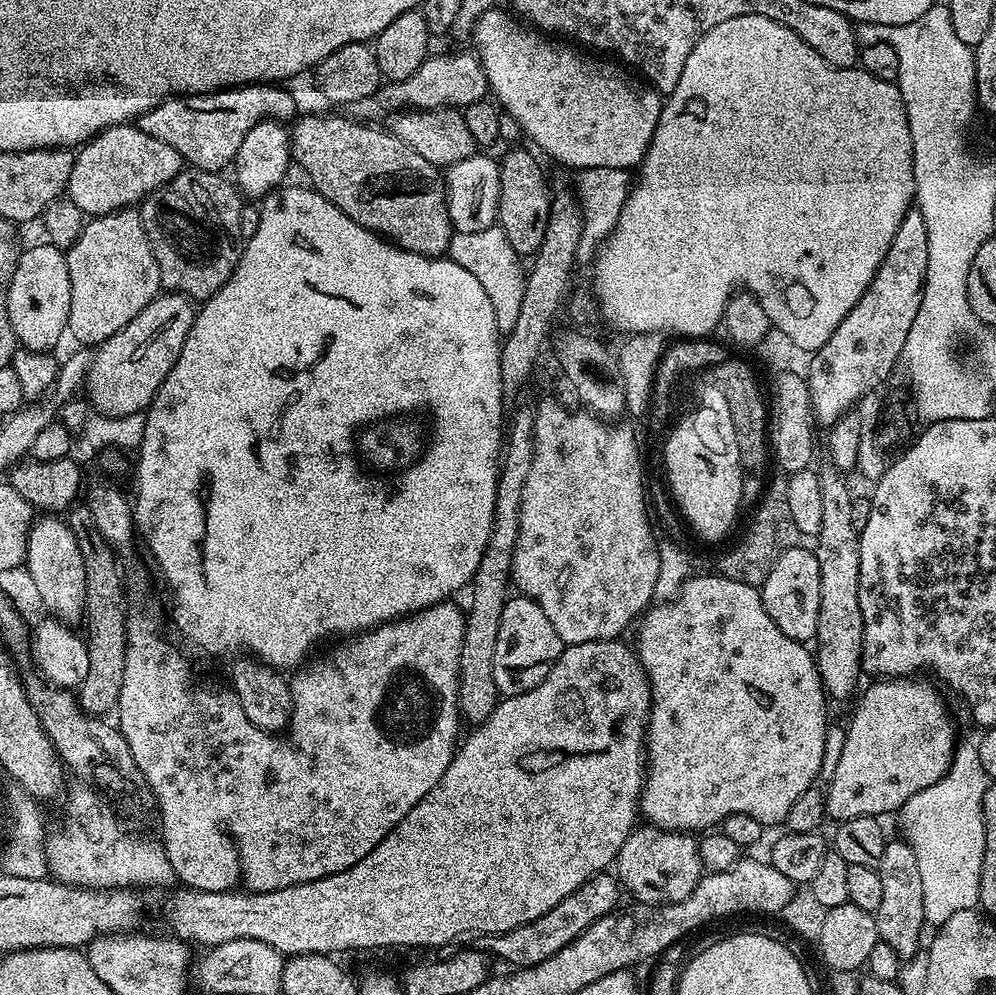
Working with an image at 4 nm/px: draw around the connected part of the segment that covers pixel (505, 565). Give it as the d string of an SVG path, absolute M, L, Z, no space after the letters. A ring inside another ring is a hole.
M485 556L470 581L470 610L464 623L463 646L460 648L459 706L461 717L471 725L485 722L496 708L500 691L494 682L493 658L496 653L502 610L507 607L510 593L512 559Z

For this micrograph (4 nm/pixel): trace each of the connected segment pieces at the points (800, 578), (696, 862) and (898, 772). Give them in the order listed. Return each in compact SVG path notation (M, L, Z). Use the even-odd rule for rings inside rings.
M811 547L788 548L774 562L770 574L760 588L760 597L766 606L766 614L774 618L778 630L801 642L812 642L818 630L818 602L820 601L820 575L818 558Z
M645 823L637 826L622 842L614 861L614 875L623 891L644 906L682 902L698 886L702 875L700 845L695 835L671 832Z
M880 678L855 701L852 721L848 724L848 733L840 744L840 757L832 768L832 781L826 787L826 812L833 821L839 822L859 816L883 817L883 812L895 813L918 790L934 786L946 774L952 764L952 755L956 753L958 739L956 728L948 721L944 713L944 700L940 697L939 687L931 688L923 684L920 678Z

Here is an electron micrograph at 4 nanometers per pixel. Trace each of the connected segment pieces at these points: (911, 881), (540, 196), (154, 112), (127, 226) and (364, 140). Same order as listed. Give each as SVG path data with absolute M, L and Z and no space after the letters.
M903 838L889 839L886 850L882 850L882 862L879 866L882 878L882 906L874 913L878 934L901 958L917 955L921 951L918 946L918 930L926 922L922 906L922 878L918 874L918 858L914 858L914 850Z
M512 146L500 160L500 205L498 226L505 232L510 246L520 258L535 257L546 238L546 222L550 214L553 193L548 192L548 180L544 168L524 149Z
M265 82L222 88L218 92L169 96L138 117L138 127L142 134L150 134L150 138L158 138L158 142L166 142L166 146L174 146L185 165L203 172L223 173L224 167L235 161L242 141L254 126L272 120L292 122L297 119L296 100L284 88L287 87L276 82Z
M135 207L89 219L66 255L72 287L67 331L77 340L77 345L103 344L129 324L161 291L158 262Z
M304 116L291 125L292 128L292 152L296 155L298 163L304 167L304 172L309 176L311 187L315 191L322 193L329 202L334 206L338 206L338 210L342 210L342 214L346 214L354 222L358 222L363 228L368 228L374 234L379 234L387 238L396 247L404 249L405 252L413 252L419 256L443 257L451 246L451 238L454 233L452 223L450 222L450 214L448 213L448 195L444 189L444 178L441 169L435 168L430 162L426 162L426 158L422 158L422 154L417 154L414 150L410 150L410 146L406 146L406 142L402 142L402 138L398 138L391 130L384 132L380 126L373 126L368 122L361 122L355 118L344 116Z

